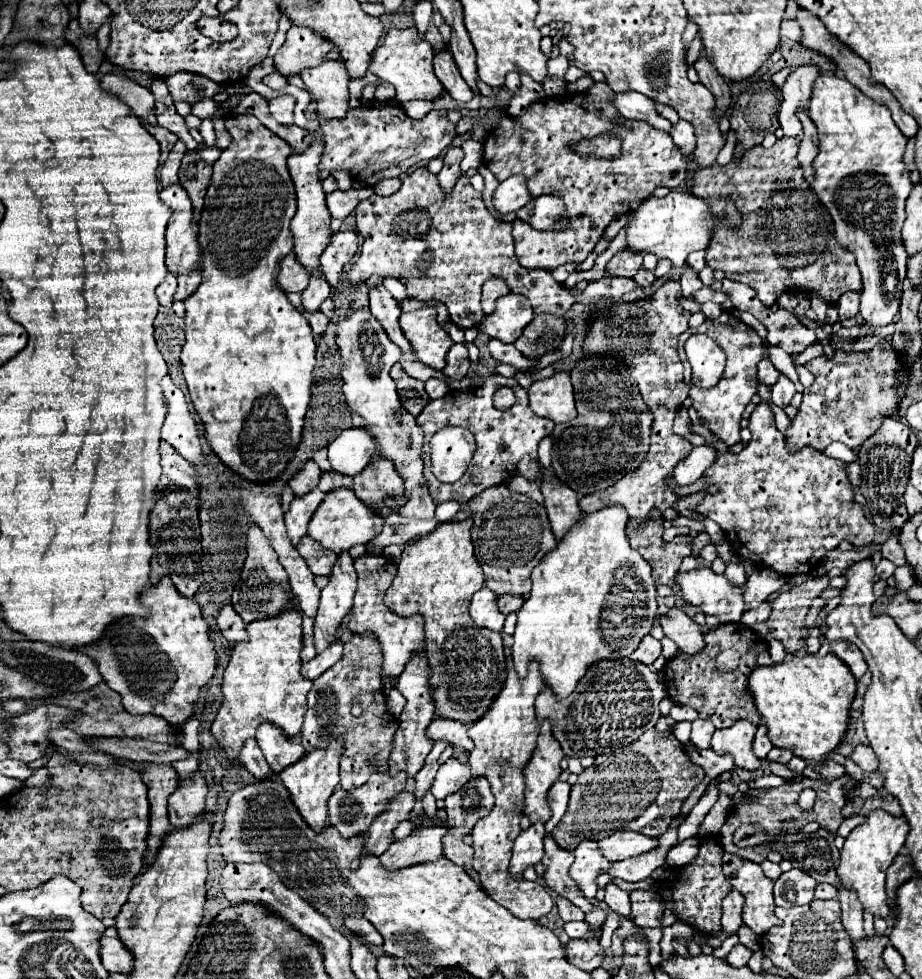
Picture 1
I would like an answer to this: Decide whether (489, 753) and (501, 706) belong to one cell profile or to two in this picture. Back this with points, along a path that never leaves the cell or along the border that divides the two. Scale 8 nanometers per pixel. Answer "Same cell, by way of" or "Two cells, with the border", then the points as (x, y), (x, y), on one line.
Same cell, by way of (496, 749)

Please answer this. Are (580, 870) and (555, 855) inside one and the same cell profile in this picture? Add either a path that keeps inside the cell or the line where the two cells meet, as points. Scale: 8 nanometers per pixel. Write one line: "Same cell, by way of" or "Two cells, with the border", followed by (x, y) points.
Two cells, with the border (573, 851), (574, 863), (570, 866), (569, 875), (577, 882), (578, 888), (582, 891), (582, 894), (588, 900), (595, 902)

